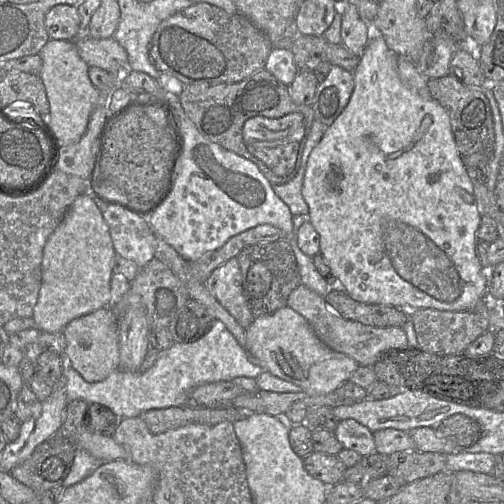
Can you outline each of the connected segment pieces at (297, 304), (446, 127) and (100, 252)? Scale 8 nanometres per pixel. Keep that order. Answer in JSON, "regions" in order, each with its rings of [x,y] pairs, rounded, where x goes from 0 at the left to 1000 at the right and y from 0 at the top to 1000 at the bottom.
{"regions":[[[[601,563],[579,577],[567,607],[601,627],[647,687],[700,710],[712,726],[740,728],[770,696],[810,690],[808,665],[798,649],[740,649],[683,633],[651,609],[641,589]]],[[[740,63],[738,75],[716,107],[714,121],[700,143],[702,175],[688,210],[665,236],[665,240],[657,248],[649,250],[639,276],[621,294],[611,312],[599,367],[599,387],[613,411],[611,437],[619,442],[635,468],[635,504],[641,508],[647,522],[655,530],[661,546],[669,552],[671,567],[675,567],[698,593],[726,603],[748,603],[778,609],[815,607],[829,613],[859,611],[877,617],[935,617],[940,615],[952,601],[960,601],[962,589],[968,587],[968,534],[964,534],[962,528],[954,522],[946,510],[944,498],[944,488],[950,478],[946,474],[946,456],[950,452],[956,429],[948,417],[946,399],[940,385],[938,361],[929,345],[929,331],[917,319],[911,308],[903,274],[895,256],[889,224],[871,206],[871,202],[867,202],[857,192],[839,192],[827,181],[802,167],[792,151],[788,127],[790,109],[768,91],[758,71]]],[[[179,385],[157,387],[85,494],[83,563],[65,633],[81,657],[123,659],[143,635],[214,609],[230,500],[216,450]]]]}

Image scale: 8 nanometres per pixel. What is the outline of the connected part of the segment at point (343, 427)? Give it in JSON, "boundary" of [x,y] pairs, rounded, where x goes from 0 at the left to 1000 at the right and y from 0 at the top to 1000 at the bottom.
{"boundary":[[[700,831],[673,835],[663,853],[663,861],[681,889],[702,893],[718,907],[746,899],[740,857]]]}

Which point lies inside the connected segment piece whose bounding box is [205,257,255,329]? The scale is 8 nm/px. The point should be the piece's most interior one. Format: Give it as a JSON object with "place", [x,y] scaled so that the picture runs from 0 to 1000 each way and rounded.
{"place":[446,562]}

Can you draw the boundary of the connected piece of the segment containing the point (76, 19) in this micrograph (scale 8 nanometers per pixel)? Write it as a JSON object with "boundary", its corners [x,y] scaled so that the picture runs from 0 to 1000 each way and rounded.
{"boundary":[[[113,8],[91,26],[87,44],[97,75],[147,81],[155,73],[161,34],[153,14]]]}

